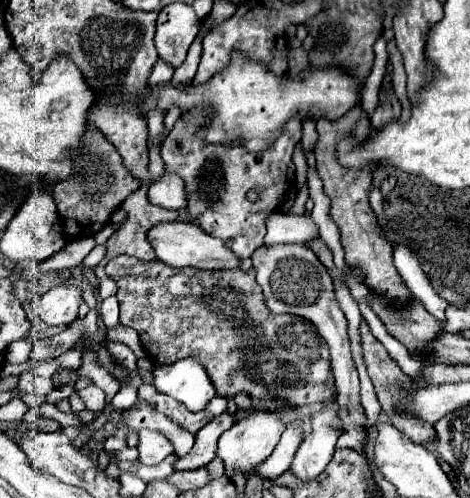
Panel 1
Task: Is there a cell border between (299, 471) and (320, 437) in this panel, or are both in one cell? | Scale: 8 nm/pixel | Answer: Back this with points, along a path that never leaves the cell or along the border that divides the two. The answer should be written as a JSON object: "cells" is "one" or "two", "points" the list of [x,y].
{"cells":"one","points":[[299,468]]}

